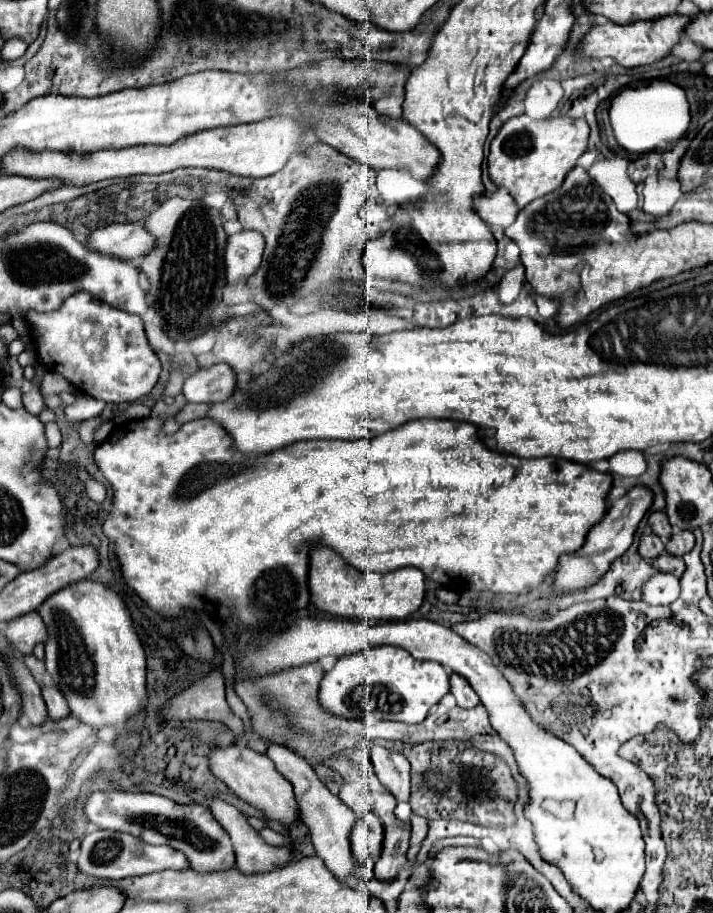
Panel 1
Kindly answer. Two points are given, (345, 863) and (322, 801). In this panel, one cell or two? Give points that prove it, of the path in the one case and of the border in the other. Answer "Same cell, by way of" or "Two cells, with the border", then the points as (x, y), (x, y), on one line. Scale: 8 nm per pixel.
Same cell, by way of (343, 850)

